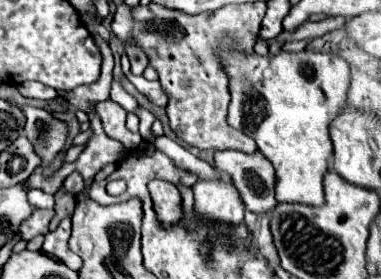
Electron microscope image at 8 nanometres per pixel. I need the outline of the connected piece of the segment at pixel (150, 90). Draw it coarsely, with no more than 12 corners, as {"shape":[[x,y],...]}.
{"shape":[[125,54],[121,58],[125,76],[155,106],[167,104],[167,94],[159,82],[131,74]]}

